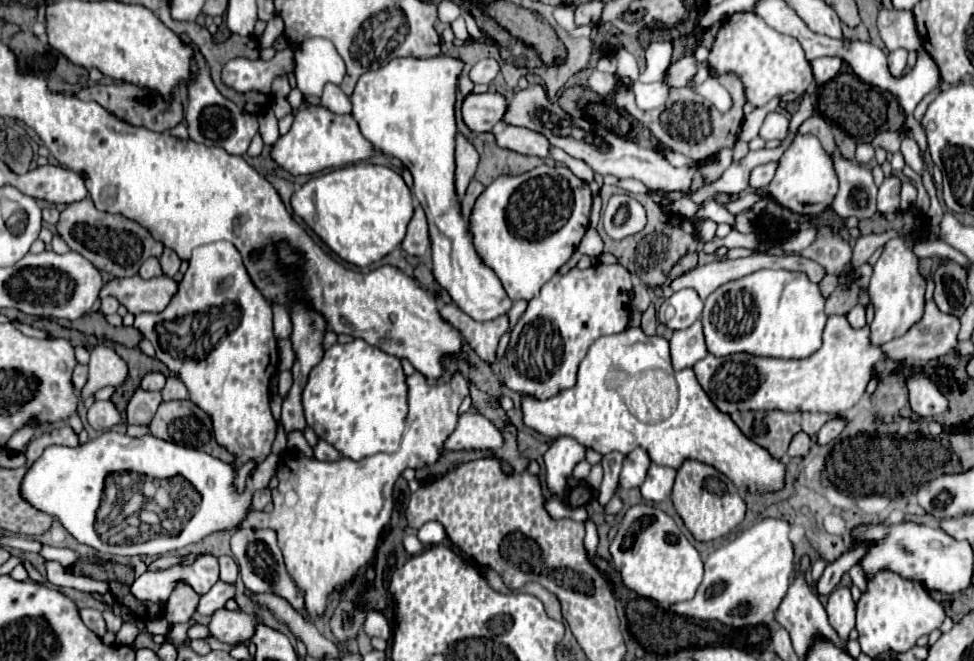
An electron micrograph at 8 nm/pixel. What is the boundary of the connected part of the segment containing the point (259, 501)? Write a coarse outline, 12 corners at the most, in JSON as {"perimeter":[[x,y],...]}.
{"perimeter":[[268,488],[253,495],[251,511],[261,511],[271,502]]}

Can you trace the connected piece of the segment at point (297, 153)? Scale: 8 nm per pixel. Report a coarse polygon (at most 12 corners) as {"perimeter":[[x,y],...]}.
{"perimeter":[[295,114],[271,146],[289,174],[367,160],[373,146],[351,114]]}

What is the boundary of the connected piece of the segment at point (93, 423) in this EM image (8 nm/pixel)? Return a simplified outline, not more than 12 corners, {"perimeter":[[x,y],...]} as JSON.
{"perimeter":[[93,402],[87,422],[103,432],[121,422],[113,402]]}

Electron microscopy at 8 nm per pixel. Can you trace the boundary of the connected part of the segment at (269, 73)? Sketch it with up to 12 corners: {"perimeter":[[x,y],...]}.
{"perimeter":[[293,48],[271,60],[233,58],[221,82],[235,92],[271,94],[277,76],[295,72]]}

